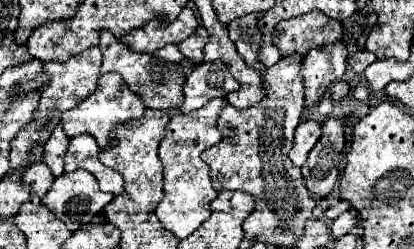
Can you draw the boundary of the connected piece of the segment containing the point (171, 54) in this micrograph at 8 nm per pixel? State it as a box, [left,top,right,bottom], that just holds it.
[99,33,187,111]

